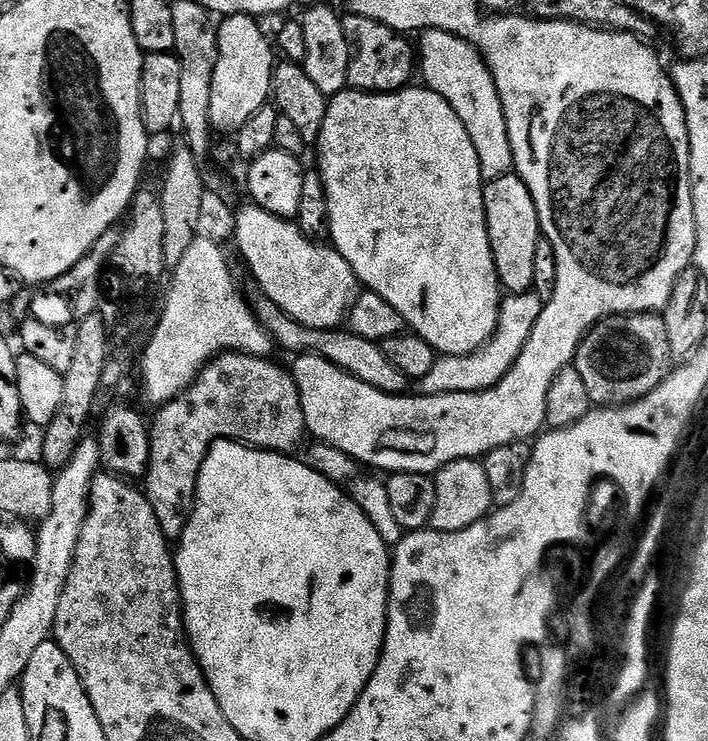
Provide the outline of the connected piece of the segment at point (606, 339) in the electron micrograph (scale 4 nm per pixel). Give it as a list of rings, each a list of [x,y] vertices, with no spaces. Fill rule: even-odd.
[[[629,312],[627,316],[607,316],[598,321],[582,338],[576,351],[574,367],[590,394],[593,405],[623,406],[633,404],[640,396],[650,394],[667,378],[674,367],[674,357],[670,350],[670,338],[666,334],[663,315],[655,312]]]

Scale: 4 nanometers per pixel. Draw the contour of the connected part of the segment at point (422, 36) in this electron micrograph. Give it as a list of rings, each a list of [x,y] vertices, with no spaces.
[[[428,29],[419,33],[420,48],[418,44],[418,72],[424,75],[423,83],[446,102],[462,118],[462,126],[466,126],[466,134],[470,134],[470,142],[474,142],[474,150],[478,150],[478,166],[485,182],[494,178],[502,178],[509,175],[514,168],[514,154],[510,146],[510,134],[506,130],[506,114],[502,110],[502,98],[498,94],[498,86],[495,78],[488,68],[488,62],[480,55],[479,48],[475,48],[470,42],[458,38],[454,34],[446,34],[446,30]]]

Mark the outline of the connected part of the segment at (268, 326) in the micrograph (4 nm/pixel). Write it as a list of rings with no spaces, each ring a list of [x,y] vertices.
[[[257,295],[254,300],[254,311],[260,319],[260,325],[267,330],[272,337],[277,349],[285,348],[291,354],[303,354],[313,352],[346,370],[354,378],[366,382],[366,386],[374,386],[374,390],[382,390],[388,396],[398,396],[409,391],[410,381],[398,366],[390,363],[390,358],[382,354],[379,343],[375,340],[367,340],[351,330],[341,330],[340,328],[331,328],[328,332],[314,330],[310,326],[302,326],[294,318],[290,318],[274,302],[270,302],[264,295]]]

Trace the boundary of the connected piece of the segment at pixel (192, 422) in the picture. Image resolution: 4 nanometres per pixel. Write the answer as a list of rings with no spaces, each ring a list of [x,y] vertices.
[[[225,352],[216,357],[205,366],[196,376],[196,381],[189,386],[180,396],[175,396],[168,404],[159,405],[156,417],[150,420],[150,462],[148,463],[148,475],[143,477],[142,488],[146,493],[150,506],[154,506],[154,518],[158,518],[158,526],[162,526],[162,534],[169,541],[179,541],[180,535],[188,524],[188,518],[192,514],[192,506],[196,503],[196,487],[198,486],[198,474],[202,470],[202,462],[208,453],[208,447],[216,440],[234,440],[237,444],[247,444],[249,448],[262,448],[265,452],[295,453],[296,447],[306,440],[304,415],[302,414],[302,402],[298,398],[298,386],[294,382],[291,371],[280,364],[275,364],[275,359],[263,356],[247,356],[245,352]]]

